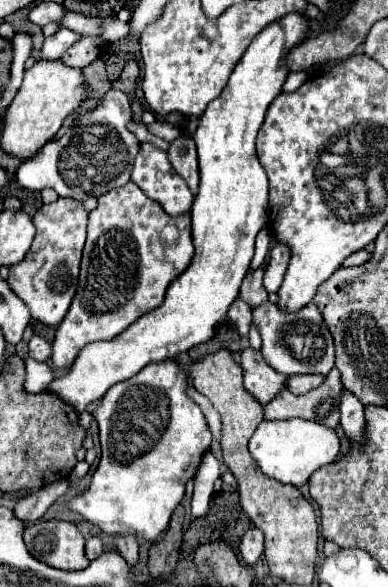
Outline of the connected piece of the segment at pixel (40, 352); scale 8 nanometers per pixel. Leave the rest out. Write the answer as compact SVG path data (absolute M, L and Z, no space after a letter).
M32 336L32 340L30 340L30 356L34 360L46 362L50 358L50 352L52 352L52 344L50 342L46 342L40 336Z

